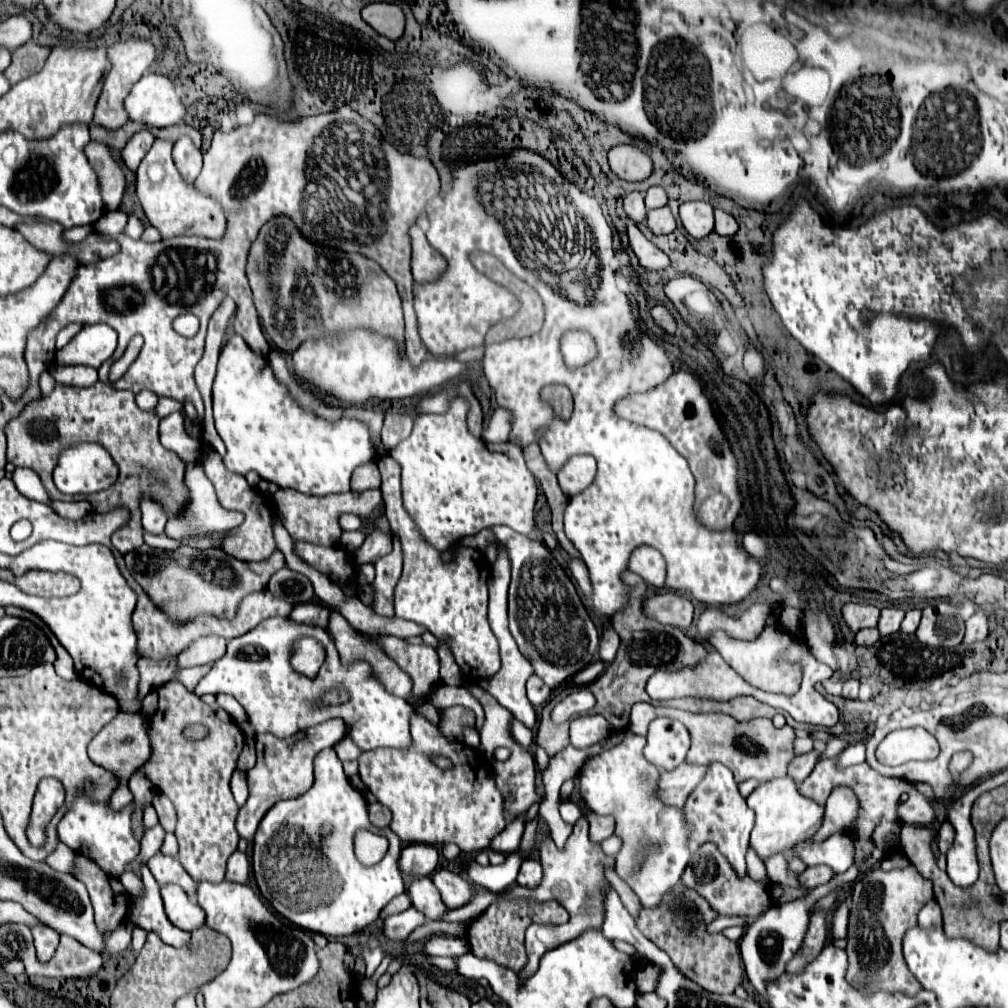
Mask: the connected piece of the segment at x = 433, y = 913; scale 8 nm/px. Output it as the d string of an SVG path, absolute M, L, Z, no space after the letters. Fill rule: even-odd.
M413 878L409 888L409 898L421 914L427 914L427 920L441 920L441 914L445 914L447 906L441 902L439 890L431 882L431 878Z

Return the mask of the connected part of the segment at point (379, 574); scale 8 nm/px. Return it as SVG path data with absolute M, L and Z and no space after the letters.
M395 532L392 537L394 540L392 551L374 563L376 571L375 582L373 582L375 600L373 600L371 608L381 616L395 616L393 590L395 590L395 584L397 584L403 568L403 552L400 542L397 541L399 538Z

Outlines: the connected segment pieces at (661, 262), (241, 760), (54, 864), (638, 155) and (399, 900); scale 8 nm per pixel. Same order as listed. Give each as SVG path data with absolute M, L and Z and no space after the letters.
M631 220L627 222L627 238L629 238L631 250L639 260L639 266L647 270L663 270L669 266L669 258L655 244L651 244Z
M251 738L245 740L245 746L237 758L237 768L239 770L249 770L255 766L255 744Z
M61 842L61 844L57 846L57 850L47 858L47 864L49 864L53 870L57 870L57 872L72 874L75 854L69 846L65 846L65 844Z
M613 146L607 152L607 162L611 172L627 182L641 182L653 172L651 158L637 146Z
M405 894L393 898L393 902L389 902L389 906L385 906L385 910L381 910L381 918L387 918L387 916L393 916L393 914L399 914L403 910L407 910L411 906L409 898Z

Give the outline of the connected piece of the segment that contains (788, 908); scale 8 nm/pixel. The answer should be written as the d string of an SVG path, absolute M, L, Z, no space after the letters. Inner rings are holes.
M852 865L846 872L833 876L825 886L819 886L819 888L811 890L807 898L795 900L795 902L789 902L789 904L783 904L783 906L771 906L765 914L761 914L753 924L747 926L747 930L745 930L745 934L739 942L739 948L741 948L741 958L743 958L743 964L745 964L745 972L751 980L751 984L755 986L755 990L761 996L767 996L765 994L765 982L767 980L777 980L777 976L781 976L785 972L787 960L793 958L797 954L797 950L801 948L807 924L809 924L811 906L821 896L827 896L829 892L855 881L858 876L860 876L859 868Z

